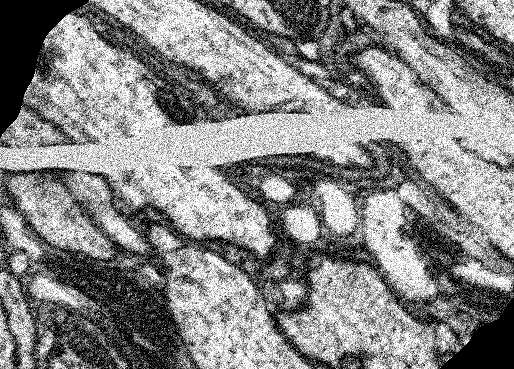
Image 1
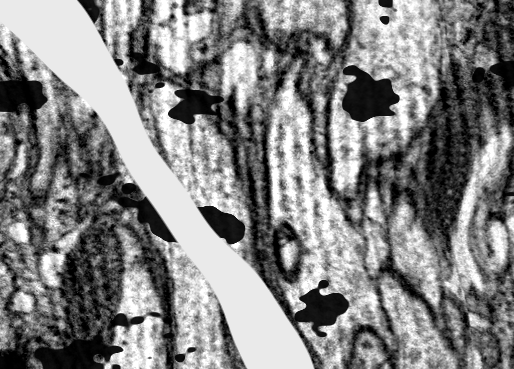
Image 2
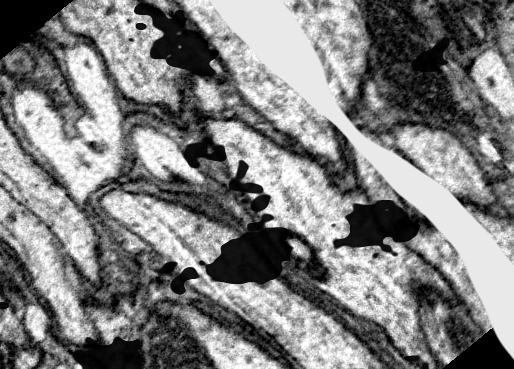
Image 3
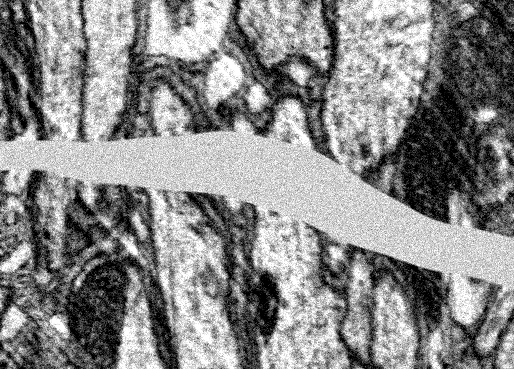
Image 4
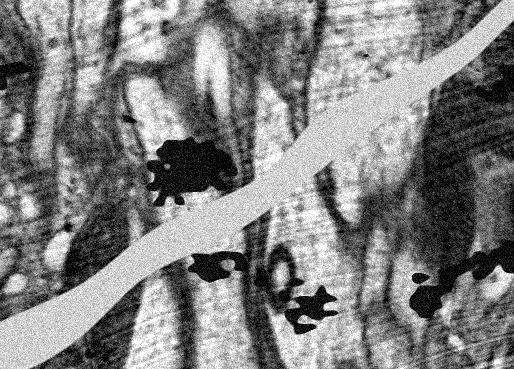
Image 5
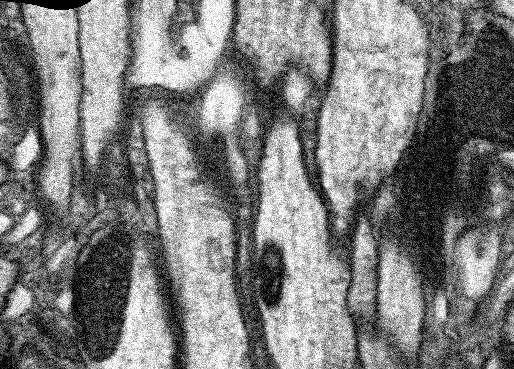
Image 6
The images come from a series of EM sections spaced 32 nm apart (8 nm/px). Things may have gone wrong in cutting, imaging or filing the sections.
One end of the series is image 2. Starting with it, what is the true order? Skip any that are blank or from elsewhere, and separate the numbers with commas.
2, 5, 3, 6, 4, 1

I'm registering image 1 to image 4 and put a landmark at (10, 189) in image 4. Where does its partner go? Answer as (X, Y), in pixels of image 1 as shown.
(435, 3)

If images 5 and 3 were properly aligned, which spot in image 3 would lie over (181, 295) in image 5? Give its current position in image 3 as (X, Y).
(244, 325)

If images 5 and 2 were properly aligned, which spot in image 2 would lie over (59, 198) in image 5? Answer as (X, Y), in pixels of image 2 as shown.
(46, 226)

